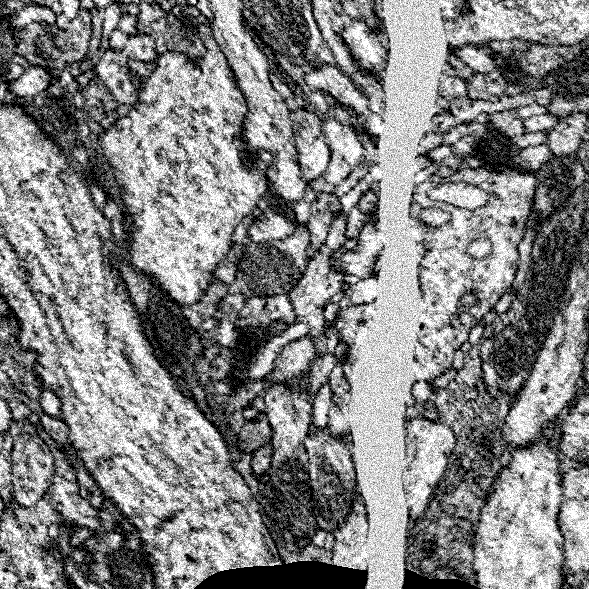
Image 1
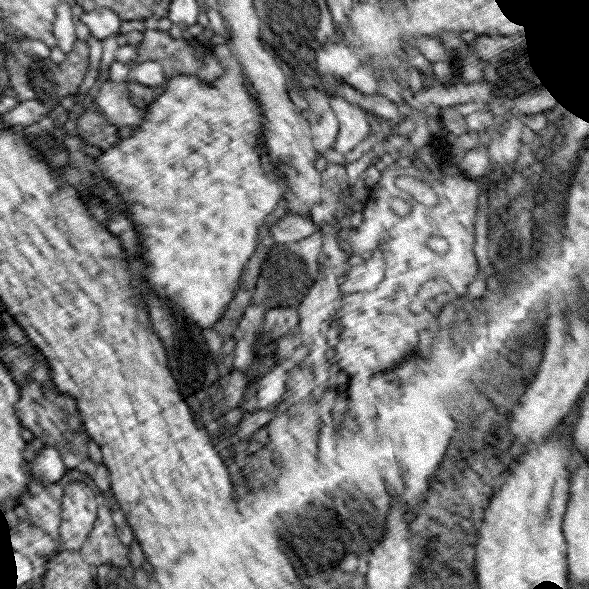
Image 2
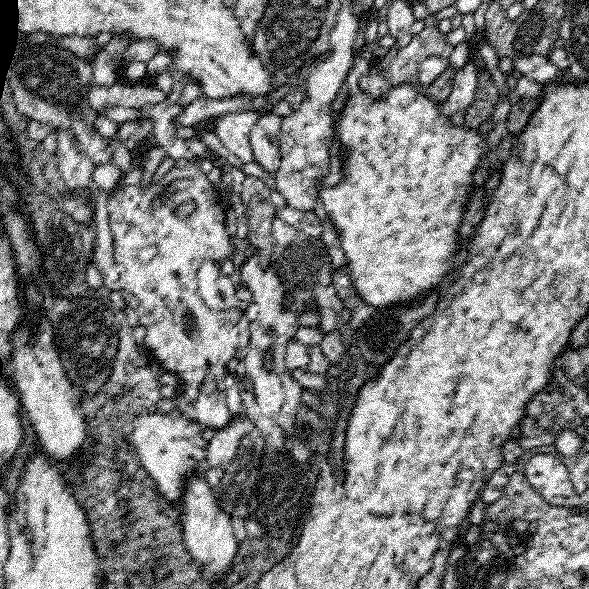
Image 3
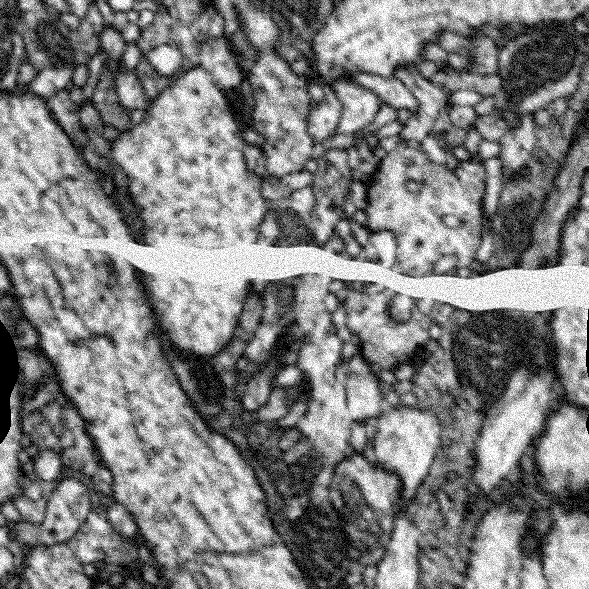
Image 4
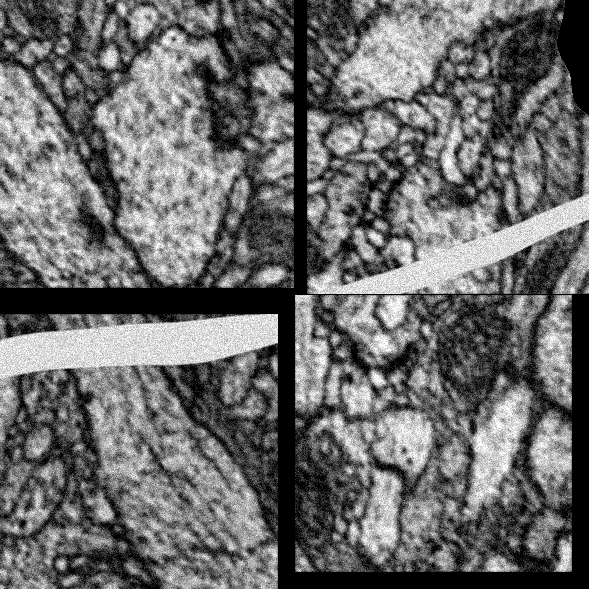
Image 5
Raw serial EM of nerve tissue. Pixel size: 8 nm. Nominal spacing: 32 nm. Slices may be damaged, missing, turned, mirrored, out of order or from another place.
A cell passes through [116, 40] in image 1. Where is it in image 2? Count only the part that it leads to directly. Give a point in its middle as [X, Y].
[118, 72]

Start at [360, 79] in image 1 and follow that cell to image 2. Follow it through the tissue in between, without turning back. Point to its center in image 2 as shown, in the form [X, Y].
[388, 88]

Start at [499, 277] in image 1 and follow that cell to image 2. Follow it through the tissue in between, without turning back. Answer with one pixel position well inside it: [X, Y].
[380, 330]

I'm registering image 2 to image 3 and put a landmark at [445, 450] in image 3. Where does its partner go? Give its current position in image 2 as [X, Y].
[153, 482]

